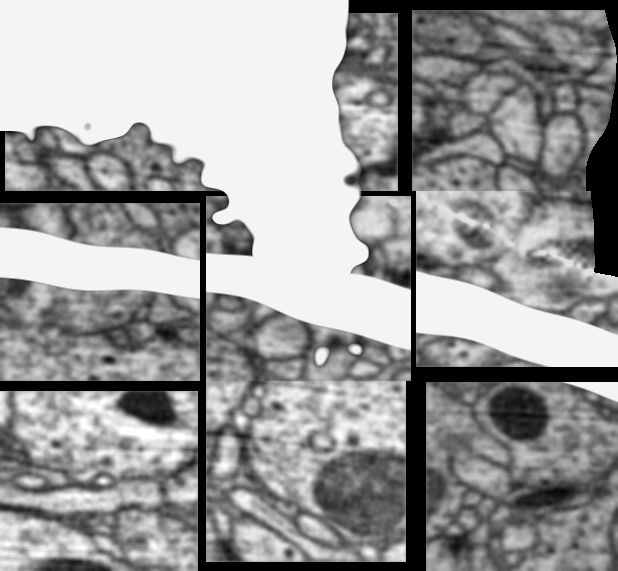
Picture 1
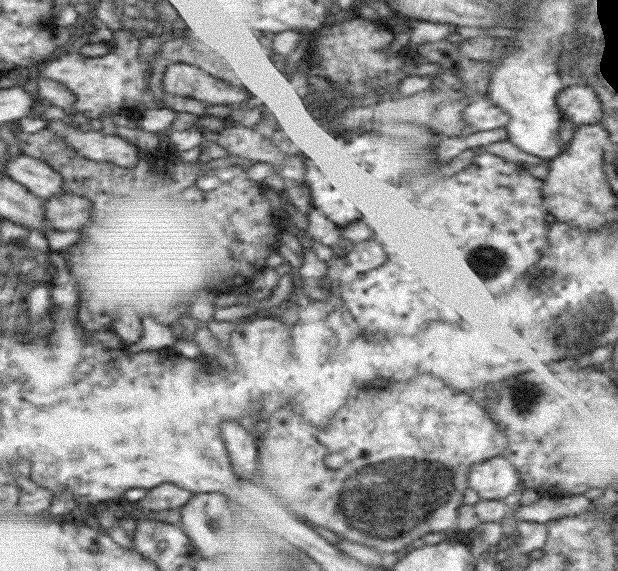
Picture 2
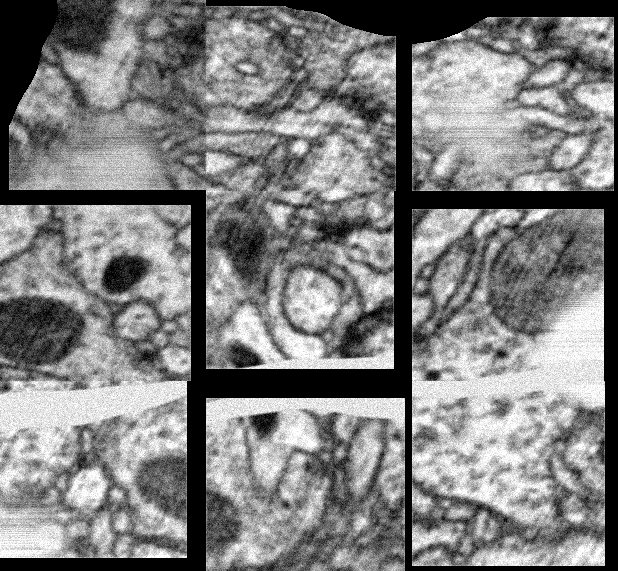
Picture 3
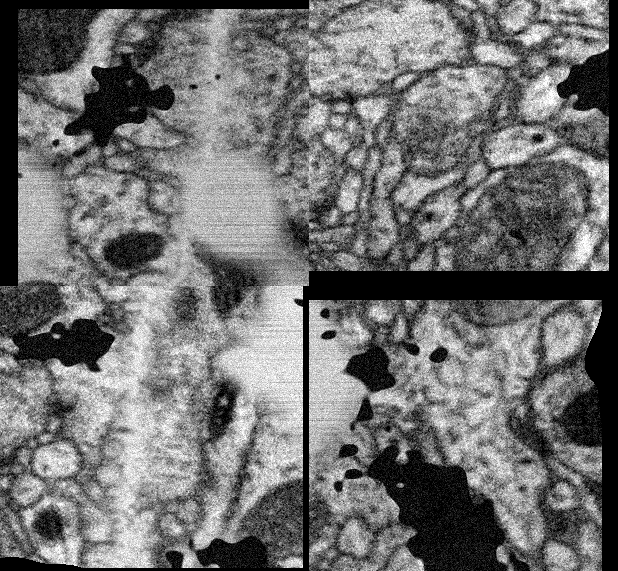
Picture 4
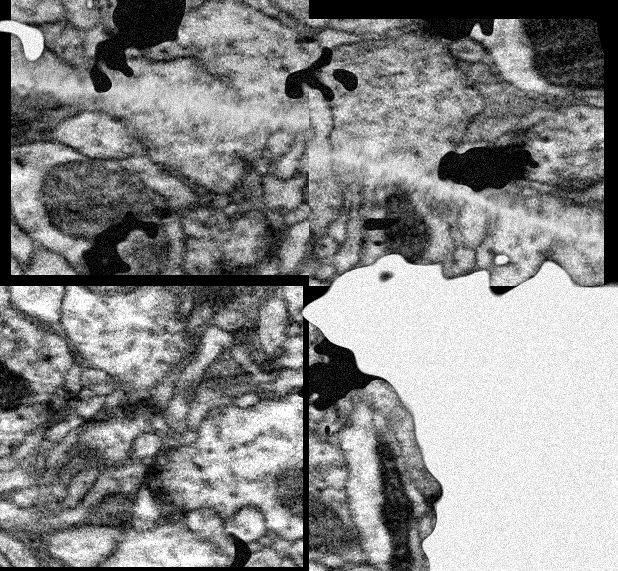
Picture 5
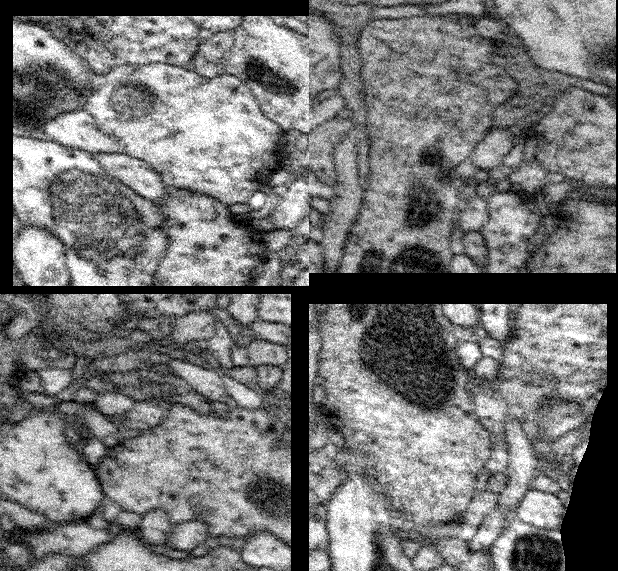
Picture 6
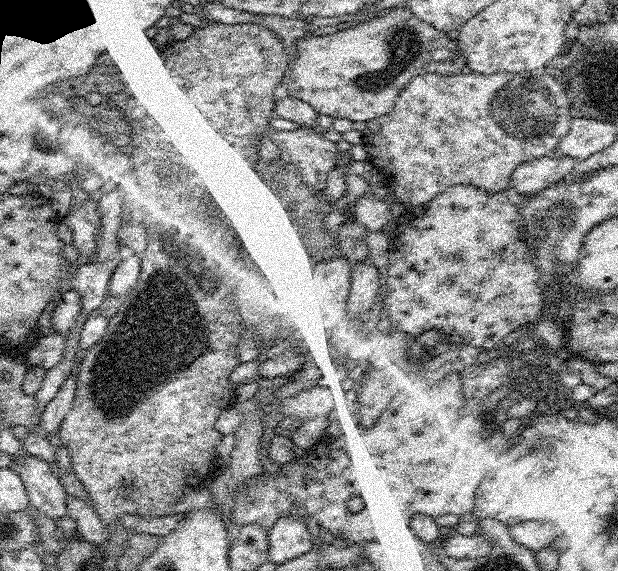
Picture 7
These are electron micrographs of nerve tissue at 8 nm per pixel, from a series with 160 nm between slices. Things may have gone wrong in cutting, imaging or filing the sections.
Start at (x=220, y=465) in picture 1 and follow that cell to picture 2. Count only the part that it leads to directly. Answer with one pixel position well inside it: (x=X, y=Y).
(x=243, y=453)

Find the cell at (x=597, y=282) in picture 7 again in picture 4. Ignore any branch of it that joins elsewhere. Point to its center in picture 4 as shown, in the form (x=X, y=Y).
(x=562, y=334)

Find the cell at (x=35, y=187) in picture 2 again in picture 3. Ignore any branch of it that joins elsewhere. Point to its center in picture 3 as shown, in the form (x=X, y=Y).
(x=572, y=149)

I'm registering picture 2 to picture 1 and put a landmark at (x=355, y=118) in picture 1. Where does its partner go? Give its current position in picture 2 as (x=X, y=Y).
(x=379, y=145)

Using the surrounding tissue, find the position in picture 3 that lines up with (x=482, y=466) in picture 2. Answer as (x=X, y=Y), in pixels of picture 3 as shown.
(x=106, y=466)

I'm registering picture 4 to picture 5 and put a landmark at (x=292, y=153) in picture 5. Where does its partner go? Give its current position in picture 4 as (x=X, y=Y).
(x=335, y=155)

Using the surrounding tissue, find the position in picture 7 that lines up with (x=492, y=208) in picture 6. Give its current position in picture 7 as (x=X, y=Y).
(x=106, y=210)

